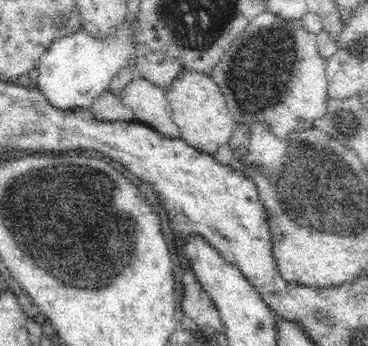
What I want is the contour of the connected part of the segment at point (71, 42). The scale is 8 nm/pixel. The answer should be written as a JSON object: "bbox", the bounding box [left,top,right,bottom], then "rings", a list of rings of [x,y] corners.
{"bbox":[34,27,134,111],"rings":[[[124,27],[119,29],[117,38],[109,44],[98,42],[78,30],[75,34],[62,39],[55,39],[38,61],[39,75],[34,86],[40,90],[48,106],[58,111],[74,111],[78,108],[89,109],[99,95],[102,95],[106,85],[117,75],[119,70],[127,65],[127,60],[134,61],[134,40],[126,39]]]}

